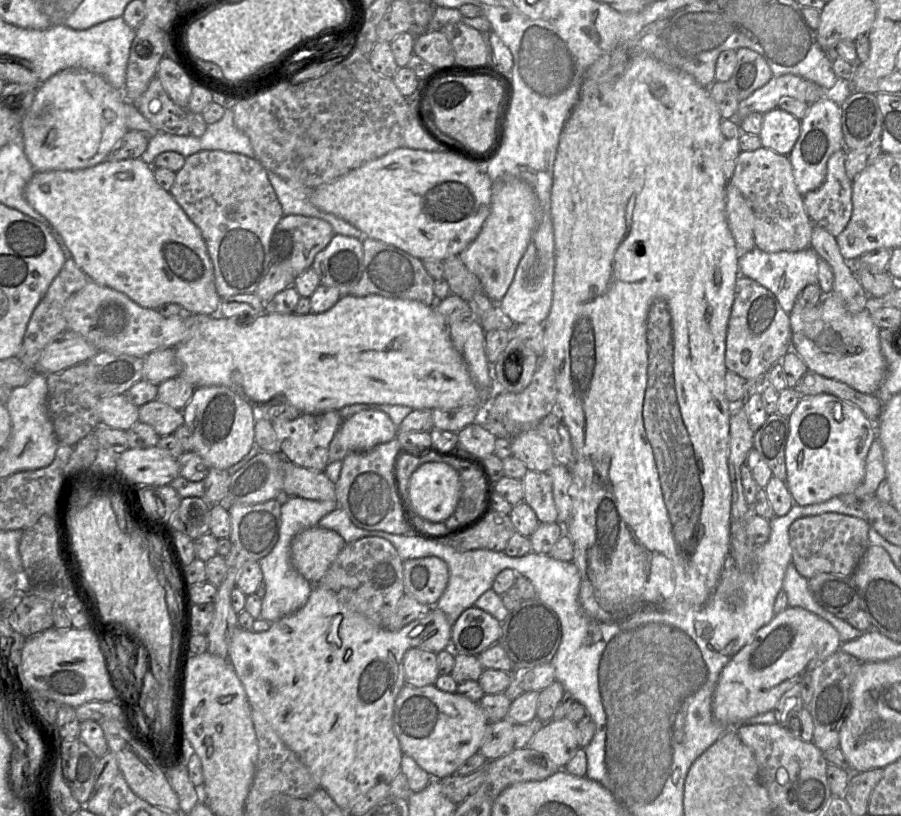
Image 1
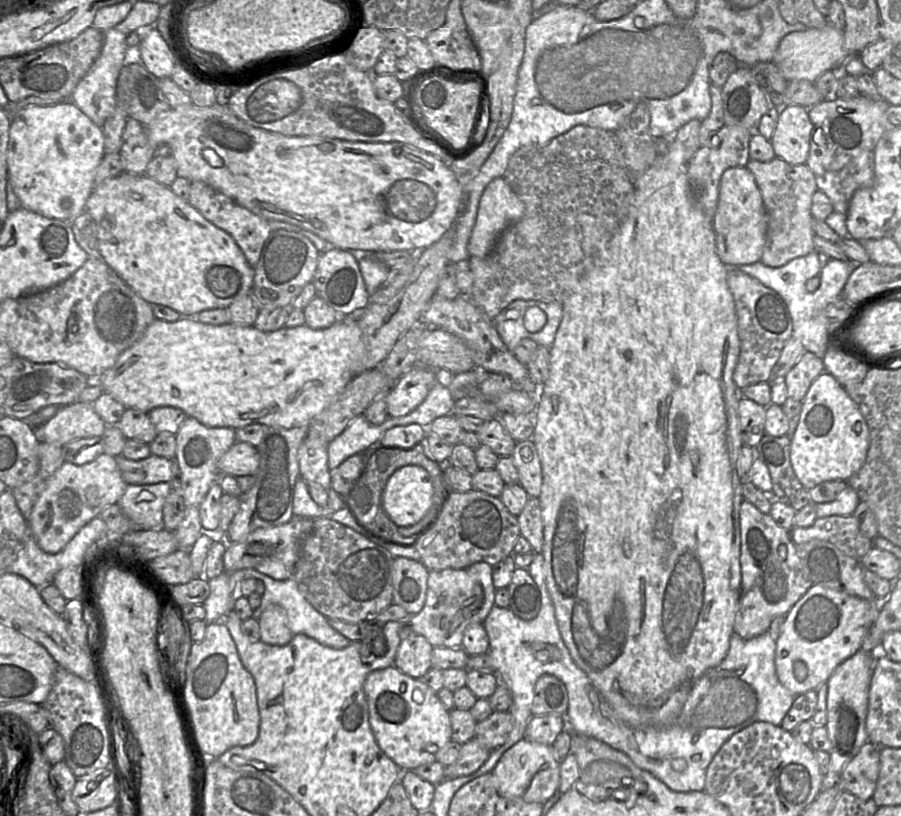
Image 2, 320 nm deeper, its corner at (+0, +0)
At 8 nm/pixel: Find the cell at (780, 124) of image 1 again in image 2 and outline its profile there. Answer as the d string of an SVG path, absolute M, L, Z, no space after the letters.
M792 104L780 108L771 138L776 157L792 164L804 164L809 155L813 124L806 107Z

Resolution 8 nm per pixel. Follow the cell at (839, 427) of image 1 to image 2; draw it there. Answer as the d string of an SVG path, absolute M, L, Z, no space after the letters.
M822 372L802 401L799 423L791 437L795 475L807 490L825 481L847 481L863 466L868 449L869 428L858 406L831 374Z

